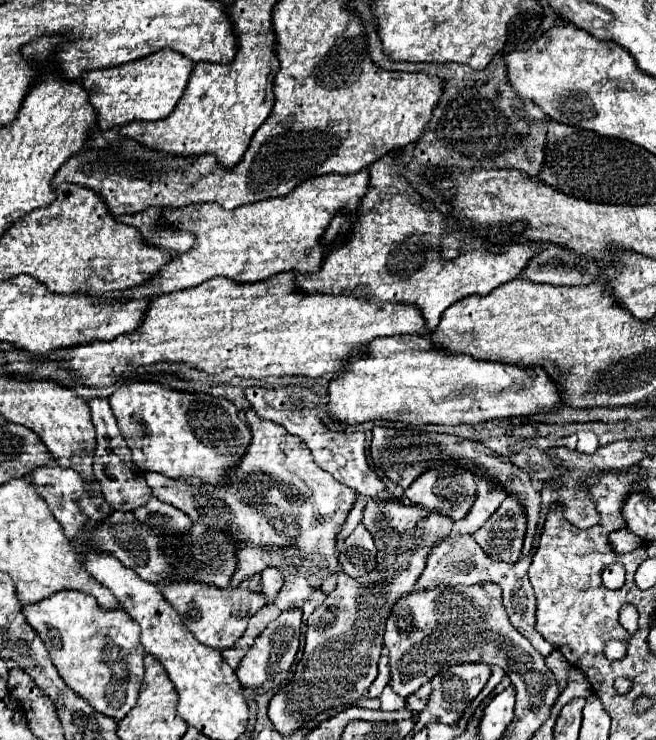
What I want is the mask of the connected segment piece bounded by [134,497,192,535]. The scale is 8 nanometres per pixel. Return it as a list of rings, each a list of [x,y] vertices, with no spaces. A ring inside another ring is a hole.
[[[150,497],[142,507],[134,509],[134,517],[138,517],[138,521],[150,529],[174,531],[178,535],[192,527],[192,519],[184,511],[178,511],[156,497]]]

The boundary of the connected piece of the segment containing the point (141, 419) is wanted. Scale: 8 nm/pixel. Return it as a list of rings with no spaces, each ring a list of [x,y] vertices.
[[[130,381],[110,395],[110,407],[140,471],[158,471],[174,479],[198,477],[204,483],[222,483],[226,469],[240,461],[250,443],[248,425],[226,397],[178,391],[154,381]]]

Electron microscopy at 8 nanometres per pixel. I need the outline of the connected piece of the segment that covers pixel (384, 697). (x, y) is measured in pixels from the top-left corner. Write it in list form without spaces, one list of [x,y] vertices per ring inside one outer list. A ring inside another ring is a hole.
[[[386,687],[386,689],[382,691],[380,701],[382,701],[382,705],[380,705],[380,709],[382,709],[382,711],[400,711],[400,709],[404,709],[404,707],[406,707],[404,697],[396,695],[396,693],[392,691],[392,687]]]

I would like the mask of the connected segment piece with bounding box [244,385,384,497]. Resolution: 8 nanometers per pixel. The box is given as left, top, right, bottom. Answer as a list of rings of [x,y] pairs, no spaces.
[[[294,385],[294,387],[276,387],[276,389],[246,387],[244,395],[258,417],[274,421],[274,423],[282,425],[288,433],[298,435],[302,441],[306,441],[316,465],[322,467],[324,471],[328,471],[336,481],[348,485],[350,489],[354,489],[366,497],[376,497],[378,493],[384,491],[382,479],[368,467],[368,461],[364,455],[364,433],[348,431],[348,429],[344,429],[344,431],[328,429],[316,411],[318,401],[320,401],[318,393],[314,393],[308,387]]]

